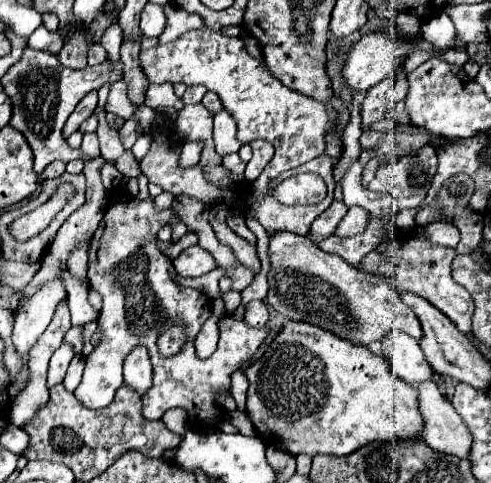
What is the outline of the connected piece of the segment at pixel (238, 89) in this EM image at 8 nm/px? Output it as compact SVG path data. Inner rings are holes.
M202 28L202 30L188 30L174 42L162 44L158 48L142 50L140 54L142 68L152 84L158 82L184 82L186 86L202 84L210 92L216 92L222 106L228 110L228 114L234 118L238 132L236 138L240 144L248 144L256 138L268 140L274 148L276 154L266 166L266 170L258 176L258 180L252 182L252 200L254 206L246 214L246 226L256 234L258 238L258 258L262 262L262 270L258 272L256 280L242 292L242 308L250 300L264 300L268 292L268 282L266 282L266 272L268 272L268 236L266 230L256 222L254 218L254 208L264 198L264 194L270 192L270 180L280 176L286 170L298 168L300 164L320 156L324 152L324 136L328 130L330 114L328 106L322 106L322 102L316 102L314 98L308 98L292 88L286 88L282 82L272 78L268 66L264 66L260 60L252 58L244 42L240 38L230 38L220 32Z

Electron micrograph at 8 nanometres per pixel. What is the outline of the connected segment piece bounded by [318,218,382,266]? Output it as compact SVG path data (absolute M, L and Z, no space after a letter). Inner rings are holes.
M370 218L370 224L366 228L364 234L358 234L358 236L352 236L352 238L340 238L336 234L332 236L326 236L324 240L318 242L318 246L326 252L334 252L334 254L340 254L346 262L350 262L352 266L358 266L360 260L376 248L376 244L380 242L380 222L376 222L374 218Z

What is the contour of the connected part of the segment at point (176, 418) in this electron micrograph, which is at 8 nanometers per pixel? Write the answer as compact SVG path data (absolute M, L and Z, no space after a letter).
M172 408L172 410L168 410L166 414L164 414L164 424L172 430L172 432L176 432L176 434L186 434L186 430L188 430L188 414L186 414L186 410L180 410L180 408Z

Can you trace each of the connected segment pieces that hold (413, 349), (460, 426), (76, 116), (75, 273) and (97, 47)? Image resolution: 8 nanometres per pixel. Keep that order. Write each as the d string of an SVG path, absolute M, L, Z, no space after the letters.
M392 332L388 334L388 338L384 338L384 352L392 372L404 382L418 386L420 382L430 380L432 368L428 366L416 338L408 334Z
M434 382L418 386L418 406L424 418L424 440L438 452L466 458L472 444L468 428Z
M96 92L86 94L86 96L82 98L82 102L78 102L76 110L70 114L68 122L64 124L64 138L68 138L72 132L76 132L76 130L80 128L80 124L82 124L82 122L96 110L96 104L98 104L98 96L96 96Z
M88 244L76 248L76 250L72 252L72 256L68 258L68 272L70 272L70 276L76 278L76 280L86 279L86 264L88 264L86 248L88 248Z
M94 43L90 47L87 56L87 62L89 66L101 64L107 60L108 56L104 48L99 43Z

